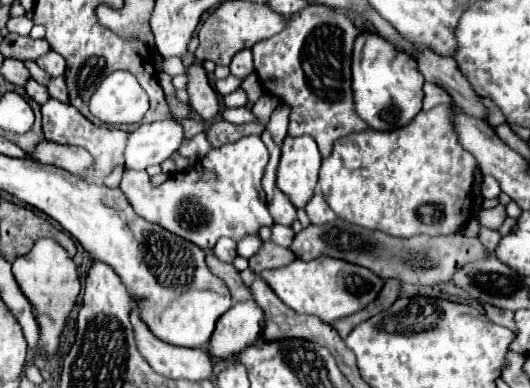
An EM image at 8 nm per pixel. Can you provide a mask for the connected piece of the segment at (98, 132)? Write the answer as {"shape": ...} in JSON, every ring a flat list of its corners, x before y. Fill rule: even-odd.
{"shape":[[51,98,49,102,45,102,41,106,41,114,43,114,43,134,45,138,59,142,59,144,75,144,85,148,91,156,93,156,93,164,91,170,85,172,85,180,99,180,109,176,117,166,123,166,123,150,127,146,127,134,121,128,107,128,107,126,95,126,93,122,89,122,77,108,73,108,71,104,63,104,57,102,55,98]]}

